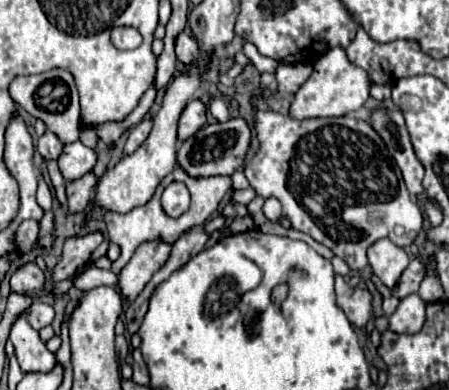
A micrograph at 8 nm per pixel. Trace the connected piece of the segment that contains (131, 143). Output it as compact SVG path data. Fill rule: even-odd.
M142 119L138 125L134 125L130 129L130 133L128 133L128 139L126 139L126 145L124 145L124 153L126 155L134 153L144 143L144 139L150 135L150 131L152 131L152 121L150 119Z

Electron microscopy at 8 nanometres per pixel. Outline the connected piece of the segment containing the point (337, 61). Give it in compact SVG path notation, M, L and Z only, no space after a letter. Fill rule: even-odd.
M330 49L324 53L312 69L312 75L304 81L304 85L296 91L290 107L290 115L296 119L308 119L308 117L342 117L356 109L360 109L366 99L370 97L370 81L366 71L360 67L354 67L344 49Z

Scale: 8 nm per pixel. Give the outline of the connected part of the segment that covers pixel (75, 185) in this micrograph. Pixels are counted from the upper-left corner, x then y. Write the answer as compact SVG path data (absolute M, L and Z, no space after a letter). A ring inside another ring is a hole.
M86 173L84 177L76 179L76 181L70 181L66 185L66 195L68 195L68 209L72 213L76 211L82 211L88 201L90 201L90 195L96 187L96 175L94 173Z

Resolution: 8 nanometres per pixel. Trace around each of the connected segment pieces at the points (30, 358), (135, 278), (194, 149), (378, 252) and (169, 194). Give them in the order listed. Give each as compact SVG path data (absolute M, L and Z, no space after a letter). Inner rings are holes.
M22 315L12 323L8 339L14 345L16 359L24 373L48 371L50 367L56 365L56 355L46 349L46 345L38 337L36 329L32 329Z
M164 241L142 243L118 275L118 287L122 297L134 301L152 279L152 275L166 263L166 259L170 257L170 249L172 247Z
M232 117L226 123L204 125L194 137L186 139L178 149L178 165L190 177L210 177L210 175L232 175L244 161L250 147L250 127L244 117Z
M380 239L368 249L368 259L374 275L388 287L394 289L402 271L408 267L410 259L402 247L396 247L390 239Z
M172 181L162 193L162 209L168 217L180 217L180 209L188 209L188 187Z

